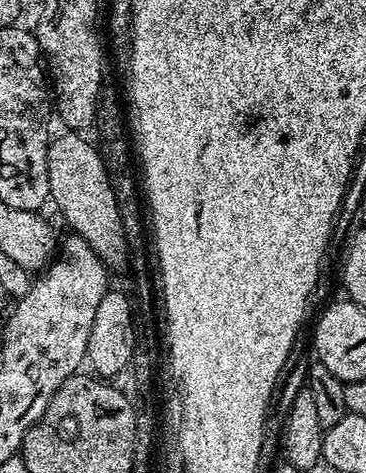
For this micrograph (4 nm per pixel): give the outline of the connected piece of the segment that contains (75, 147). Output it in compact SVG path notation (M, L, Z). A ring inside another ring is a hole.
M65 131L64 134L48 142L47 146L47 174L49 175L50 200L56 205L66 223L76 236L87 243L97 256L102 259L103 264L109 269L124 267L130 258L127 236L124 233L123 220L121 219L119 204L116 201L115 192L112 189L107 166L103 161L100 150L95 148L85 139L82 134L75 131Z

